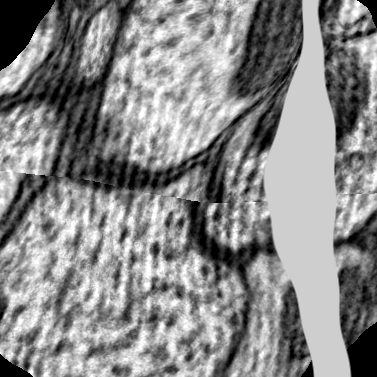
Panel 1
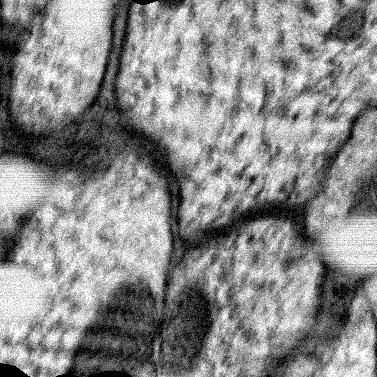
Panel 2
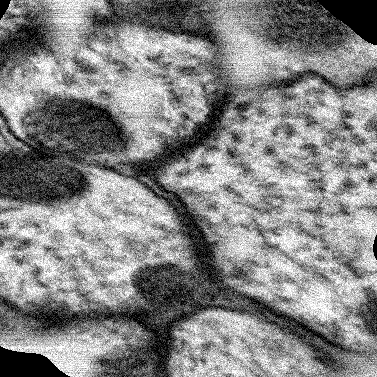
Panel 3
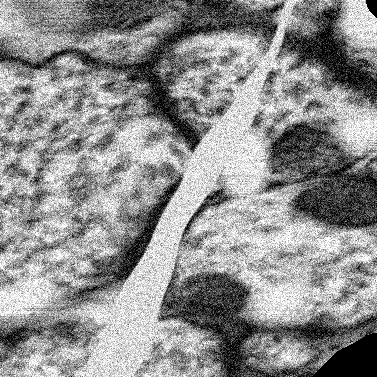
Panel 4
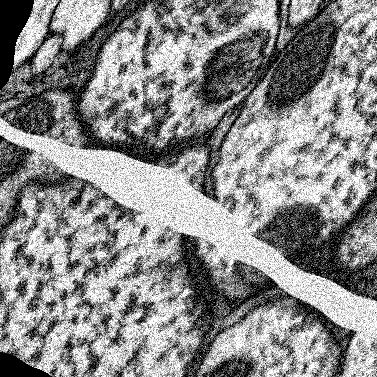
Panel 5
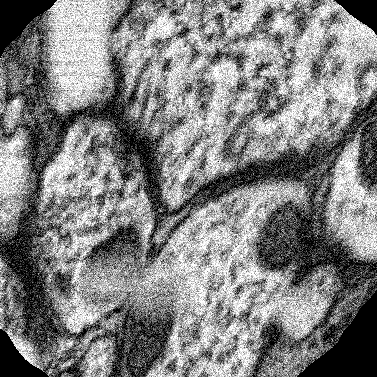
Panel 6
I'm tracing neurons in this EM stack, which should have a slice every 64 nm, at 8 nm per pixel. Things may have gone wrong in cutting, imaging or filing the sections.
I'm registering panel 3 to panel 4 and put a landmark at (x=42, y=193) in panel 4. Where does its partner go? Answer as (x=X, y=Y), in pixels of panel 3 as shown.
(x=314, y=210)

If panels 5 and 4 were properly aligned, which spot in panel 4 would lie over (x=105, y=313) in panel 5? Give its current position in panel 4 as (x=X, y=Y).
(x=41, y=197)

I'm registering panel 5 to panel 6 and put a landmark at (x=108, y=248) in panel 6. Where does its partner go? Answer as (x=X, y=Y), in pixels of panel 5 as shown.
(x=216, y=74)

